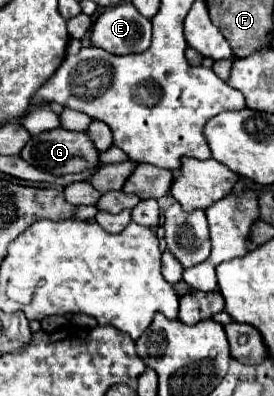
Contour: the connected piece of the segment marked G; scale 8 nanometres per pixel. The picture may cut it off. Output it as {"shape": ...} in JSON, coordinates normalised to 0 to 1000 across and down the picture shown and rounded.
{"shape":[[[201,323],[186,333],[157,333],[142,343],[120,343],[99,369],[77,384],[77,399],[106,409],[113,419],[179,434],[193,444],[237,444],[237,439],[296,439],[310,429],[347,429],[369,419],[361,409],[361,379],[347,374],[339,354],[318,333],[252,333],[237,323]]]}

